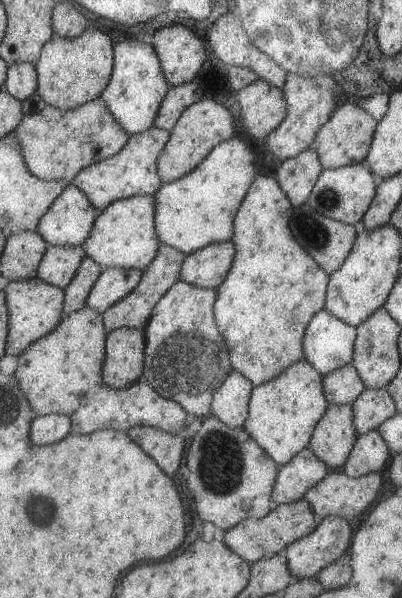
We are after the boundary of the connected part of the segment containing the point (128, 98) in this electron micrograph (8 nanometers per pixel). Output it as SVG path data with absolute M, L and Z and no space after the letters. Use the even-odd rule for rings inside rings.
M127 38L112 44L112 73L100 97L119 126L126 133L140 133L153 127L159 105L171 86L164 77L152 45Z

